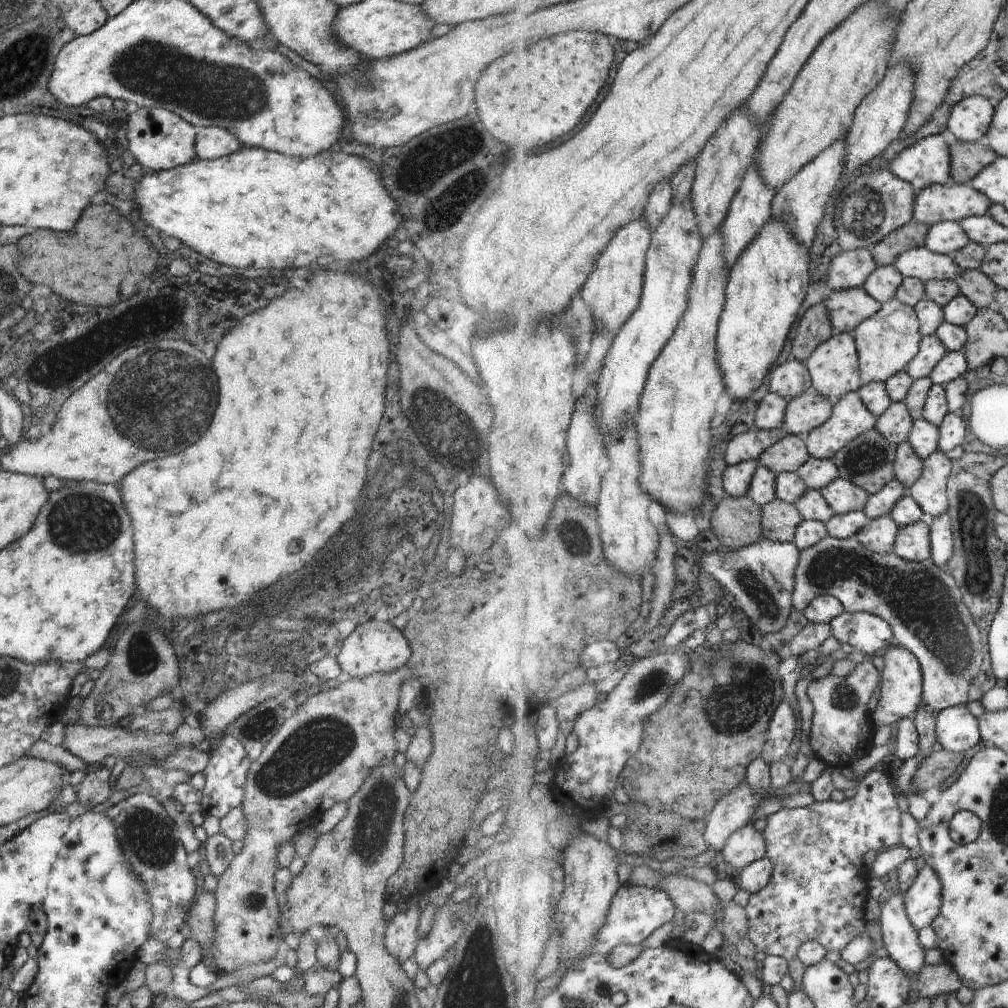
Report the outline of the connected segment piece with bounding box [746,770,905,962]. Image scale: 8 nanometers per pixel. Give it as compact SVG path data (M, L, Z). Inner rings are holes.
M870 770L862 781L857 784L857 795L852 799L844 799L841 802L816 801L809 807L790 808L784 807L780 812L772 815L767 822L767 828L764 831L764 836L769 844L769 857L776 865L775 873L773 874L772 882L758 894L751 895L749 904L746 906L749 914L749 925L751 928L752 940L758 945L760 951L765 952L767 955L778 955L787 958L790 962L794 958L799 957L799 950L805 942L818 941L821 942L829 951L841 951L856 938L864 932L866 923L864 916L866 916L866 904L870 902L870 880L872 878L872 867L868 867L864 862L864 856L870 850L877 850L879 852L890 850L902 845L902 813L905 810L904 803L900 796L897 795L898 790L894 785L893 780L888 778L888 774L882 771Z

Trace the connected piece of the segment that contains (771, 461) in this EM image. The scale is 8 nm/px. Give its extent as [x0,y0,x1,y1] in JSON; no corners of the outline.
[760,434,812,475]

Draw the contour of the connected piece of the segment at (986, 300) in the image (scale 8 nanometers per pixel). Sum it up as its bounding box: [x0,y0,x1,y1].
[956,269,1000,309]

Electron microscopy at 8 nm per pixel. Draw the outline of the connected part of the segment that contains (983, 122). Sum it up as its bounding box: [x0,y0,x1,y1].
[949,95,996,141]

